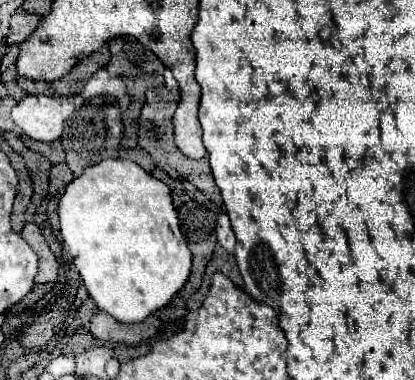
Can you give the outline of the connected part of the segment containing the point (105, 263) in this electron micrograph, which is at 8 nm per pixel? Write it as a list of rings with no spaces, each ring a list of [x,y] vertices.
[[[103,160],[67,184],[59,200],[59,220],[61,240],[69,248],[91,298],[99,310],[111,314],[119,322],[143,322],[153,312],[165,308],[189,280],[193,254],[181,232],[171,190],[133,160]]]

